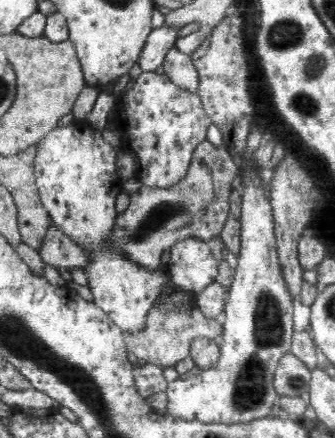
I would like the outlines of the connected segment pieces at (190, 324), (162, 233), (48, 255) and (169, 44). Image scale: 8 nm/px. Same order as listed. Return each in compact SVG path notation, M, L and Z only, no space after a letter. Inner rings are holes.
M186 292L189 299L182 302L179 309L158 309L154 305L147 314L145 326L138 331L124 331L123 339L128 351L137 356L139 361L157 364L162 367L174 366L175 363L190 357L190 346L194 338L209 338L219 340L222 334L222 324L216 319L206 317L194 302L194 293Z
M204 139L195 148L190 168L180 182L165 189L142 185L138 191L130 195L130 204L124 210L125 212L116 218L109 240L113 238L113 246L117 246L118 251L124 251L126 257L137 262L138 265L154 271L164 268L160 262L162 254L169 250L168 248L172 249L172 246L178 242L184 241L186 238L209 241L212 237L220 236L224 223L230 217L230 197L236 181L237 163L233 161L231 154L224 146L216 147Z
M53 223L49 230L46 230L46 237L42 238L42 248L37 250L44 264L52 265L61 271L73 268L85 270L86 263L90 262L85 250L73 244L70 237L66 237Z
M166 25L152 30L149 38L146 38L146 44L137 60L142 73L156 71L162 66L166 52L174 47L178 40L178 32L180 32L180 27Z

